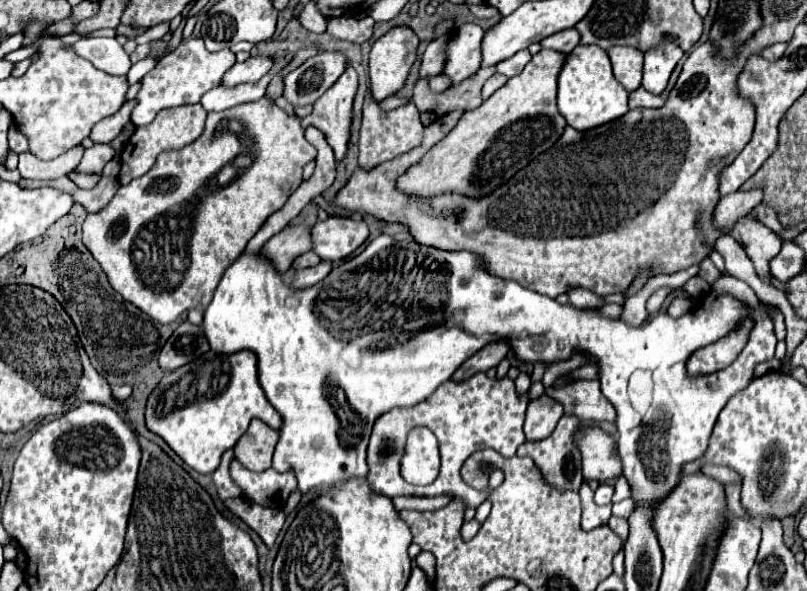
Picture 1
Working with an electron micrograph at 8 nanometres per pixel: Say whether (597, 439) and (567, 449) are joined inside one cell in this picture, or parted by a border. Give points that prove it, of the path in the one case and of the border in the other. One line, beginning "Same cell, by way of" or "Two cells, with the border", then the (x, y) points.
Two cells, with the border (584, 479), (582, 475), (581, 451), (580, 448), (577, 446), (574, 437), (575, 434), (585, 424)

